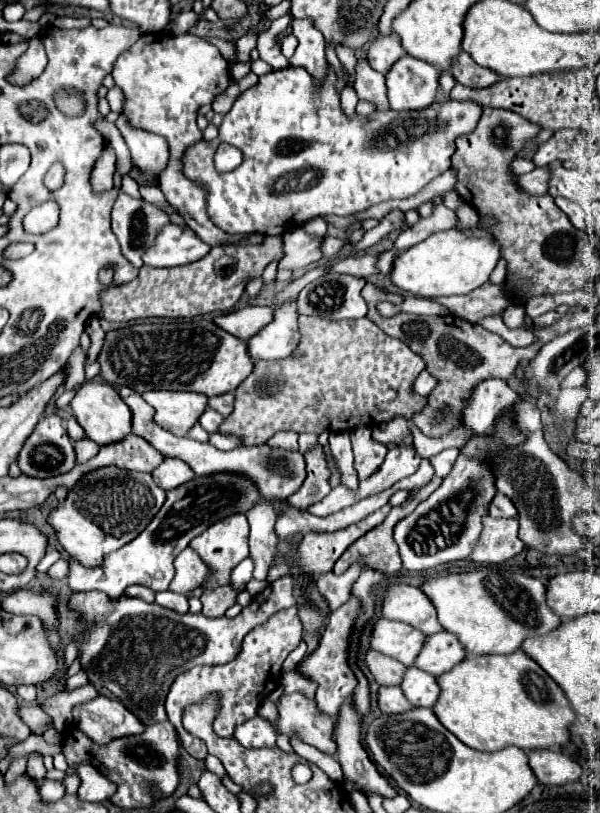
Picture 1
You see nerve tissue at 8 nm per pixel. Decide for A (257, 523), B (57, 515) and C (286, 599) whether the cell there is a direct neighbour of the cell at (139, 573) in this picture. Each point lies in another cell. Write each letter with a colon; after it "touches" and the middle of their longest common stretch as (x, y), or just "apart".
A: touches (253, 505)
B: touches (124, 544)
C: touches (102, 591)

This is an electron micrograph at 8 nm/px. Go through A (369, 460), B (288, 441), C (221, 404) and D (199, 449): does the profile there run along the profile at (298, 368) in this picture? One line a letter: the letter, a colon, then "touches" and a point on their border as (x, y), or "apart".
A: touches (361, 426)
B: touches (282, 430)
C: touches (233, 405)
D: touches (254, 444)

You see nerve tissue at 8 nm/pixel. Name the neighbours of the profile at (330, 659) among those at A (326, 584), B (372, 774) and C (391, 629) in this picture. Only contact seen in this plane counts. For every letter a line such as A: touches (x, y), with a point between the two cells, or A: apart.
A: touches (341, 605)
B: touches (341, 707)
C: apart

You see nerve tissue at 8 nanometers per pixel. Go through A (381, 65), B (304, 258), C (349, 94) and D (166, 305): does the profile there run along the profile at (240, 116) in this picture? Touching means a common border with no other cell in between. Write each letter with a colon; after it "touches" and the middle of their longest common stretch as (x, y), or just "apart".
A: apart
B: touches (291, 229)
C: touches (342, 109)
D: touches (274, 235)

